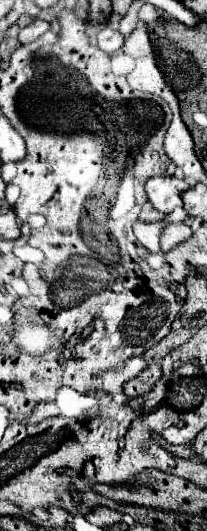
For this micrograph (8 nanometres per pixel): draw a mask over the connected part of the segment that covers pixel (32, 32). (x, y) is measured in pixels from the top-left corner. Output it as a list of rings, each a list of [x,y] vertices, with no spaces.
[[[34,19],[30,25],[26,25],[24,29],[20,29],[18,40],[20,43],[30,43],[34,39],[38,39],[44,31],[50,29],[50,23],[44,19]]]

